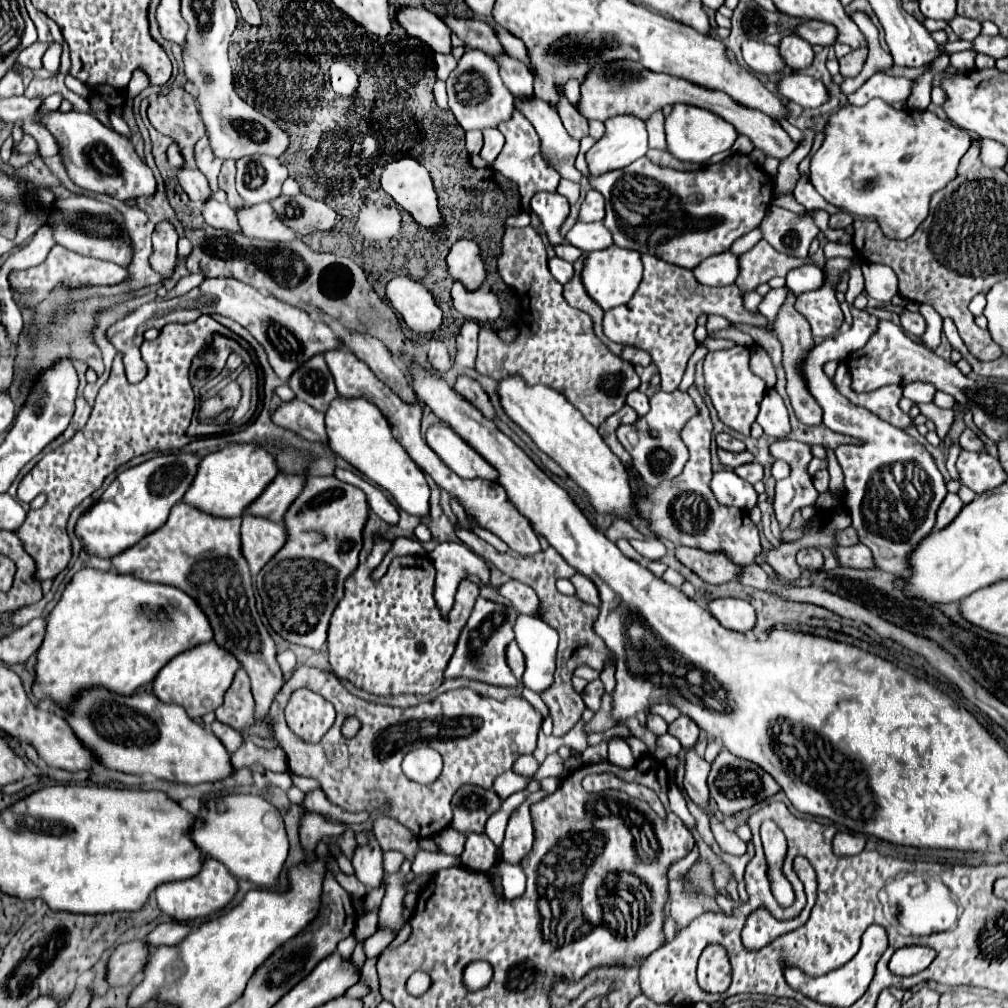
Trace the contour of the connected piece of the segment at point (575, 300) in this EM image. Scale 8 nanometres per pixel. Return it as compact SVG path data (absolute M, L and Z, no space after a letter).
M583 256L573 264L573 268L575 268L575 276L573 276L573 280L571 280L569 284L563 286L563 296L565 296L565 300L567 300L573 308L579 308L579 310L587 312L587 314L593 318L593 328L595 328L597 338L603 340L603 342L609 346L611 340L607 340L602 329L604 311L601 306L597 306L597 302L583 290L583 282L581 282Z

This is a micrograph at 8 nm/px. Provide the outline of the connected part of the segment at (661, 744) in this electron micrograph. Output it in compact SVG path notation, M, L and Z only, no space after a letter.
M663 734L657 738L657 748L653 752L653 758L657 758L657 762L665 762L665 758L677 756L679 752L681 752L681 744L673 736Z

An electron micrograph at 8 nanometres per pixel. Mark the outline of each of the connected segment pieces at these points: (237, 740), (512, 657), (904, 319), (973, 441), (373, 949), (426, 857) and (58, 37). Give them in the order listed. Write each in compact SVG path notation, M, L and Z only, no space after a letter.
M213 722L211 730L219 738L219 742L227 748L227 752L235 752L243 742L243 736L237 730L233 730L231 726L225 726L221 722Z
M511 642L507 646L505 658L509 662L509 668L513 670L513 674L517 674L517 680L521 682L521 676L523 676L523 670L525 670L525 658L523 658L523 652L519 650L519 646L515 642Z
M905 310L901 314L901 328L907 332L907 334L913 334L913 336L919 336L921 332L925 332L925 320L919 312L909 312Z
M969 428L963 430L961 438L959 438L963 450L975 450L975 452L983 452L983 442L975 436L975 432L971 432Z
M379 928L373 936L369 936L365 940L365 954L367 954L367 958L379 956L381 950L385 950L395 940L395 936L397 936L395 930L391 930L391 928Z
M419 850L419 858L417 858L417 864L413 864L413 872L417 876L421 876L421 874L427 874L427 872L439 872L441 868L459 866L459 864L461 864L461 860L457 856Z
M59 28L51 30L53 34L53 44L47 48L47 52L41 58L41 64L45 70L49 70L51 74L59 72L59 64L61 64L61 50L63 50L63 34Z

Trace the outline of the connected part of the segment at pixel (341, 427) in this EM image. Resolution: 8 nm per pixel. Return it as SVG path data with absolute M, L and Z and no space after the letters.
M337 396L329 410L325 412L325 426L327 426L327 438L329 448L335 456L349 462L353 468L357 468L365 478L385 488L393 500L399 504L401 510L407 514L427 518L429 516L429 496L431 488L425 480L425 474L421 468L409 458L407 450L393 438L391 426L387 418L373 406L369 400L363 398L343 398Z

